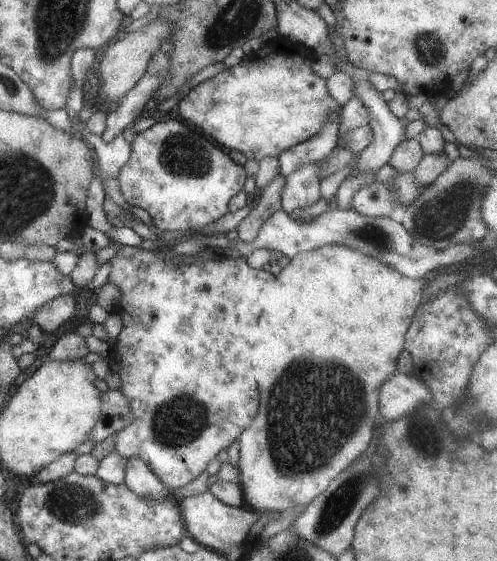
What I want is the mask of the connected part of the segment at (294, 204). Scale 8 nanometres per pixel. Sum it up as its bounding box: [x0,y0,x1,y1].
[280,162,321,213]

